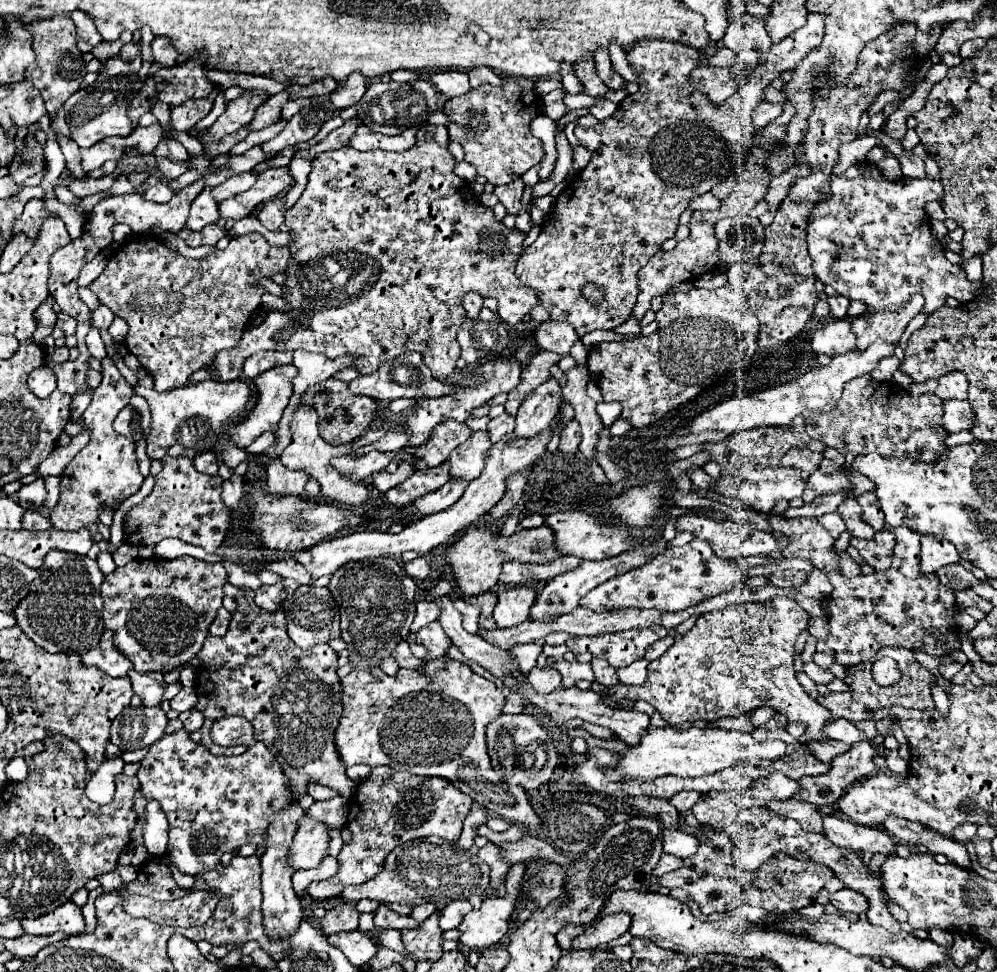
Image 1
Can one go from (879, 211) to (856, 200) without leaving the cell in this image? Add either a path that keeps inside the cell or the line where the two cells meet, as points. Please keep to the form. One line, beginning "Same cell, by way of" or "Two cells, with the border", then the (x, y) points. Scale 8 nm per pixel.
Same cell, by way of (867, 202)

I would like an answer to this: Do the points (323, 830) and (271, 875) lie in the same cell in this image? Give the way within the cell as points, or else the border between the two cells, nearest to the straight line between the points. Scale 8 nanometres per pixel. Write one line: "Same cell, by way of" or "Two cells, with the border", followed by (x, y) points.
Two cells, with the border (296, 869), (293, 869), (291, 865), (290, 846), (293, 844), (293, 839), (296, 835), (300, 818), (302, 818), (302, 816), (305, 813)

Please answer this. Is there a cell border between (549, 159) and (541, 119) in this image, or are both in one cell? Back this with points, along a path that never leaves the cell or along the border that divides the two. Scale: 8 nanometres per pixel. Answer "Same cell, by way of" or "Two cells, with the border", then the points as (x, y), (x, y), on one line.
Same cell, by way of (550, 158)

